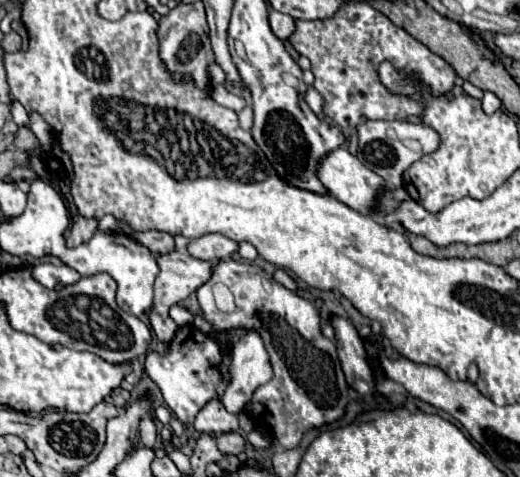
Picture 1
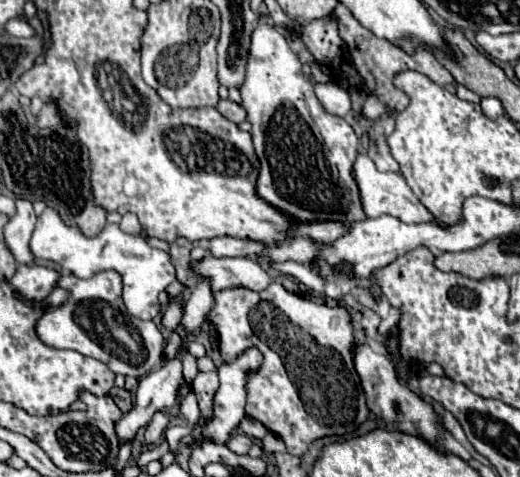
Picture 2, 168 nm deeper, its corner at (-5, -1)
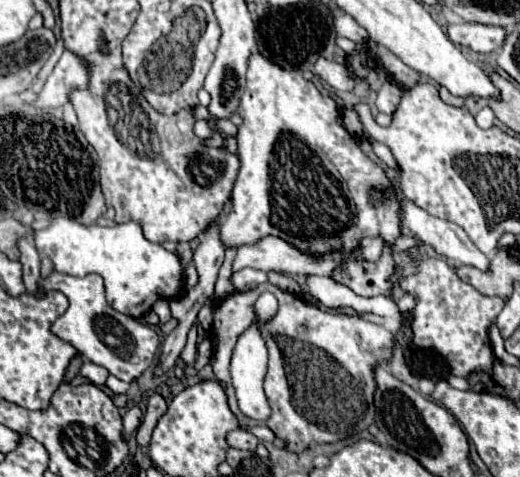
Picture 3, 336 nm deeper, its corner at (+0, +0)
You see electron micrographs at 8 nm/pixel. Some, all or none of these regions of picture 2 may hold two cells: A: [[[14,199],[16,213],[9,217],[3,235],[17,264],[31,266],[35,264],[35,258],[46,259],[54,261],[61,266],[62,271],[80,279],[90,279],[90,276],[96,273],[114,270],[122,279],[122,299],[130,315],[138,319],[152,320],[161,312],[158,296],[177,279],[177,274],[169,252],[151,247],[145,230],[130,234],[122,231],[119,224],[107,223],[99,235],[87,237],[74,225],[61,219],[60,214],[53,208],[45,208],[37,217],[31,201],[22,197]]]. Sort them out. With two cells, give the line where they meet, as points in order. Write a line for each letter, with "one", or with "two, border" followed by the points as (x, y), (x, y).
A: two, border (37, 217), (28, 243), (35, 257)

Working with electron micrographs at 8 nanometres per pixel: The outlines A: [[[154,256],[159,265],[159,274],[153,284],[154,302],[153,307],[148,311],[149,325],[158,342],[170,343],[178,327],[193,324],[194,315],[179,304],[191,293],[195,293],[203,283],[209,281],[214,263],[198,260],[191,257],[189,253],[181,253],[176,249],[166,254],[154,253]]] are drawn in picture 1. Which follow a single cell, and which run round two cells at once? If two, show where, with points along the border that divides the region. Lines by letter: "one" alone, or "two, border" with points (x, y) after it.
A: two, border (178, 305), (174, 304), (168, 310), (168, 315), (178, 326)

